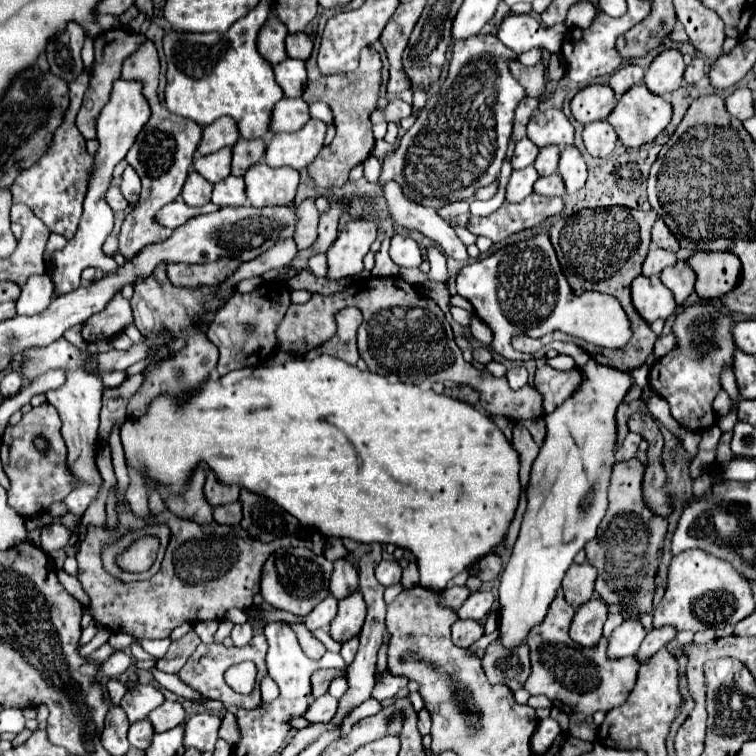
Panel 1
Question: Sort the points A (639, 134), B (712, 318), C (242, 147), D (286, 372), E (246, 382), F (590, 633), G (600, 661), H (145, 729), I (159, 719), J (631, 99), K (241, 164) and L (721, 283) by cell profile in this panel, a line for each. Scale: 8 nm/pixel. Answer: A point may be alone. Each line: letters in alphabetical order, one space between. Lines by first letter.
A J
B
C K
D E
F
G
H
I
L

